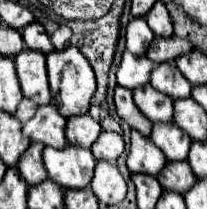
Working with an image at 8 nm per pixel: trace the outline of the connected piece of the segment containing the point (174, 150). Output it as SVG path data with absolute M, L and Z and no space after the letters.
M173 121L171 123L153 123L153 131L149 137L165 153L165 157L169 161L187 159L191 137L187 137L187 133L183 133L183 129L179 129L179 125L175 125Z

